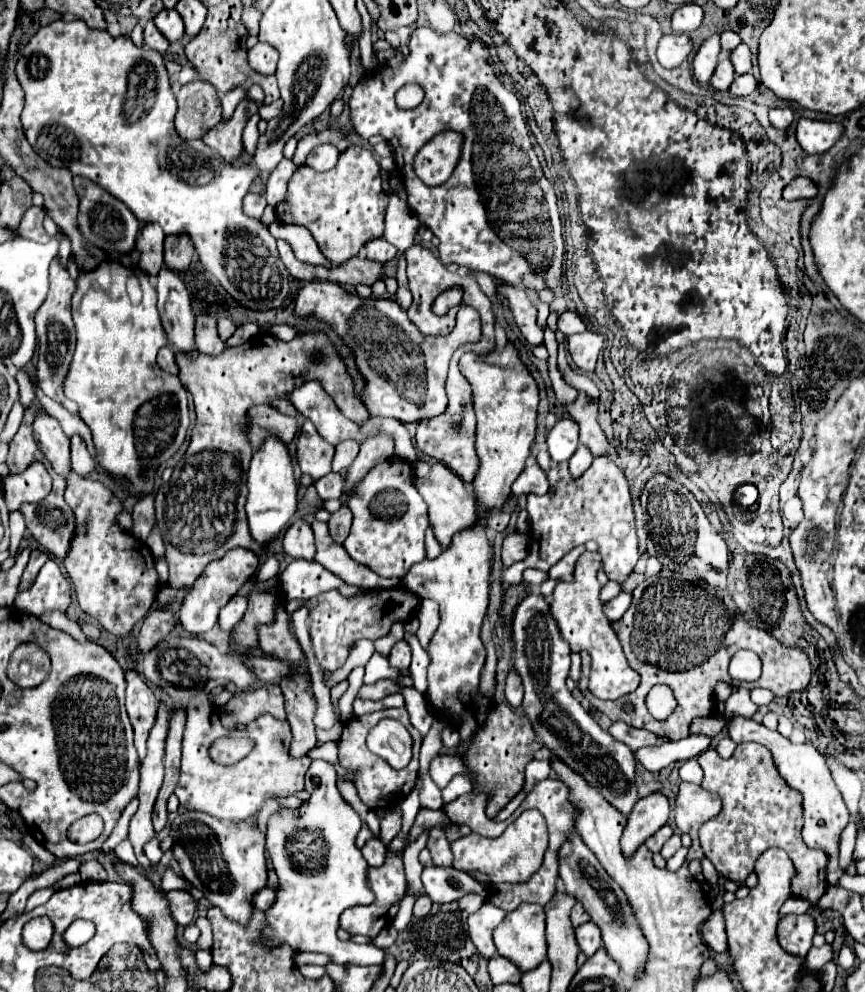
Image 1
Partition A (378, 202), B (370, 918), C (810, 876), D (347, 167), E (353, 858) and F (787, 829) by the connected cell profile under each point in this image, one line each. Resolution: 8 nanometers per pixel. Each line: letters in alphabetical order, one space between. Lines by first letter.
A D
B
C F
E

